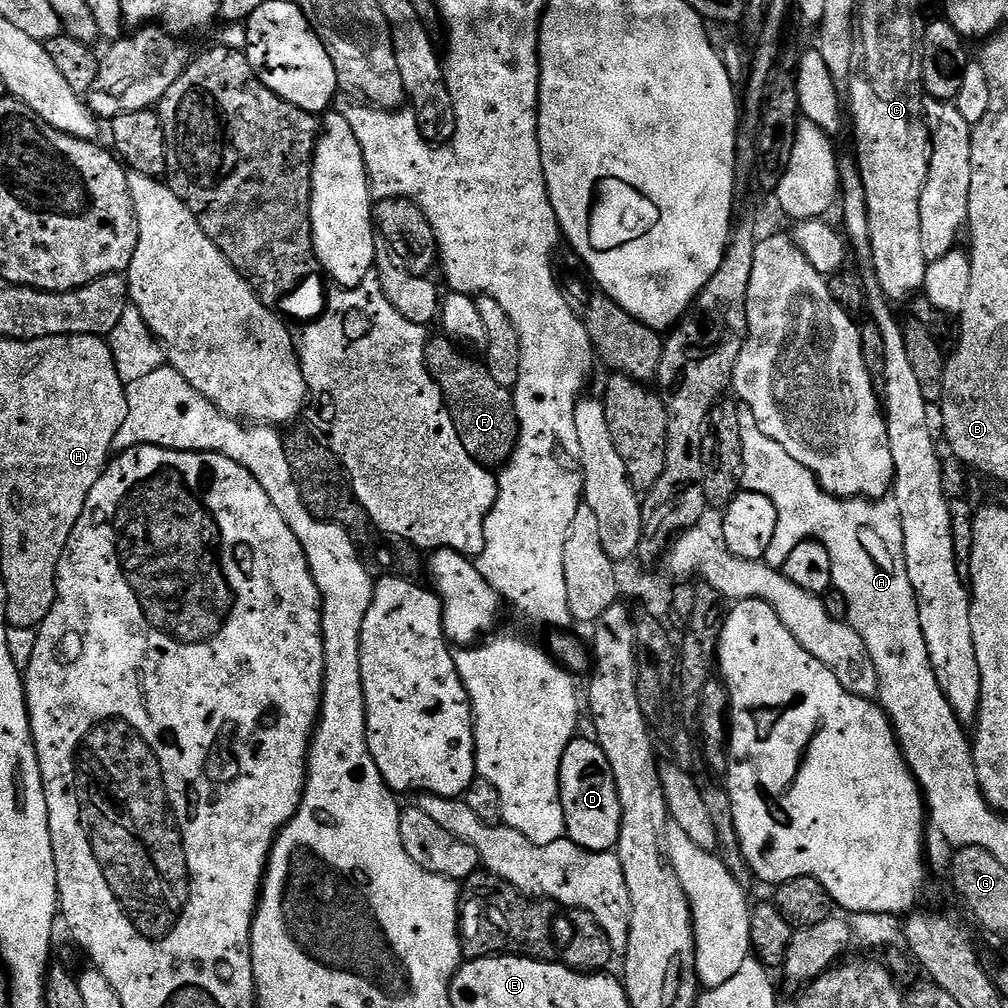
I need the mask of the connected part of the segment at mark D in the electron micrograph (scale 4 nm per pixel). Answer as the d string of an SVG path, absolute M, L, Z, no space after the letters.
M574 738L560 763L560 801L566 818L567 839L587 852L611 852L620 841L624 807L620 804L616 775L595 739Z

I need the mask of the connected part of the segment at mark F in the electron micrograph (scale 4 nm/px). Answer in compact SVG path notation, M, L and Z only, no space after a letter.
M438 334L425 343L424 361L442 390L444 404L454 422L454 430L458 430L462 446L466 446L470 458L492 470L510 459L520 440L516 398L513 389L494 382L487 363L480 361L479 364L459 351L464 353L448 336Z

